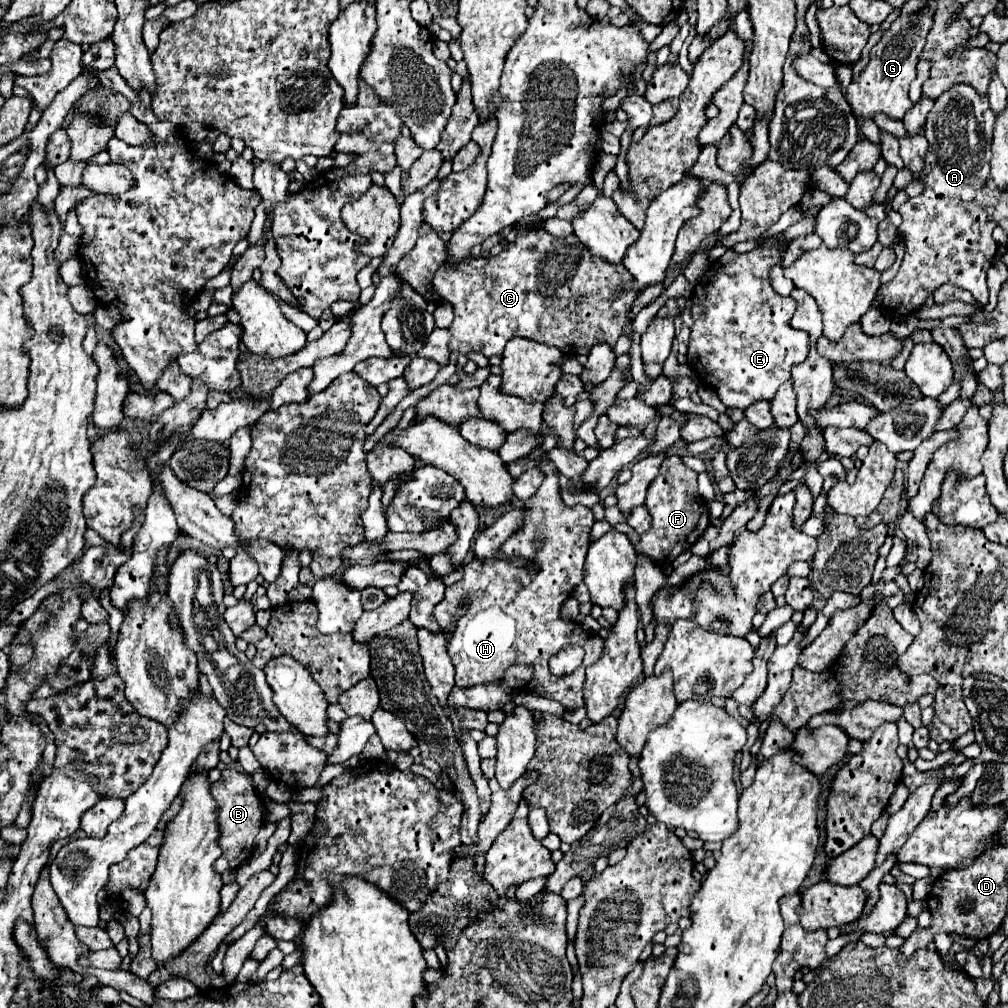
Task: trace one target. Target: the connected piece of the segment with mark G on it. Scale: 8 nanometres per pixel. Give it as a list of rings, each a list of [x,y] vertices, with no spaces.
[[[918,12],[916,16],[904,16],[904,20],[896,18],[890,30],[882,36],[882,40],[870,50],[868,66],[864,68],[858,80],[850,82],[844,94],[858,120],[874,120],[874,116],[878,114],[902,120],[906,110],[912,108],[912,102],[908,98],[908,86],[916,78],[918,56],[922,52],[930,26],[932,26],[932,12]]]

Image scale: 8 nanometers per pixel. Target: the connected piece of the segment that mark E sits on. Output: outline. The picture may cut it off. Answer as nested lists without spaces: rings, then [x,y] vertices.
[[[787,240],[774,246],[774,250],[762,250],[756,248],[746,254],[738,254],[734,250],[728,250],[722,258],[712,262],[704,276],[696,282],[696,288],[692,292],[692,318],[694,326],[690,328],[690,346],[688,346],[688,366],[694,372],[694,378],[710,386],[720,402],[726,408],[748,408],[750,404],[758,400],[772,400],[778,392],[778,388],[790,378],[790,370],[794,364],[800,364],[806,360],[810,350],[810,336],[804,330],[796,330],[790,326],[790,318],[796,312],[796,300],[790,296],[784,298],[770,286],[770,266],[766,262],[772,262],[772,256],[780,257],[782,248]]]

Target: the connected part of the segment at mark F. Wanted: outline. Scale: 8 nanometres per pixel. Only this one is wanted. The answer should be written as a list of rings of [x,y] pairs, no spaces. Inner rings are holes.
[[[668,456],[662,466],[658,478],[650,484],[646,496],[646,508],[652,516],[652,526],[644,534],[638,536],[634,544],[636,552],[646,554],[656,564],[666,566],[672,564],[684,550],[688,550],[710,526],[710,516],[704,498],[698,494],[696,486],[698,472],[690,470],[680,456]]]

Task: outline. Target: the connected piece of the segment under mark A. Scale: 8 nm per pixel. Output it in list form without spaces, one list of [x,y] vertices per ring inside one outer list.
[[[958,84],[952,88],[952,92],[944,92],[928,114],[926,120],[926,138],[930,142],[928,154],[926,154],[926,168],[920,172],[920,180],[924,180],[926,188],[920,196],[910,198],[904,202],[898,212],[902,216],[902,224],[898,228],[906,248],[904,248],[904,260],[894,276],[892,282],[880,286],[876,298],[884,312],[894,318],[906,318],[912,316],[920,306],[924,306],[926,298],[944,284],[954,284],[958,288],[964,288],[972,292],[972,296],[988,304],[988,286],[986,286],[986,272],[992,266],[998,246],[992,238],[992,230],[996,228],[996,222],[990,220],[992,210],[996,208],[1000,200],[1000,188],[996,188],[992,176],[990,176],[990,146],[992,146],[992,130],[994,130],[994,112],[990,110],[988,98],[974,92],[970,84]]]

